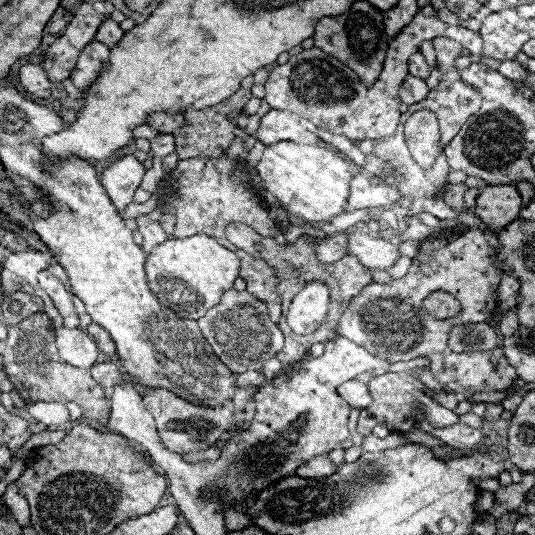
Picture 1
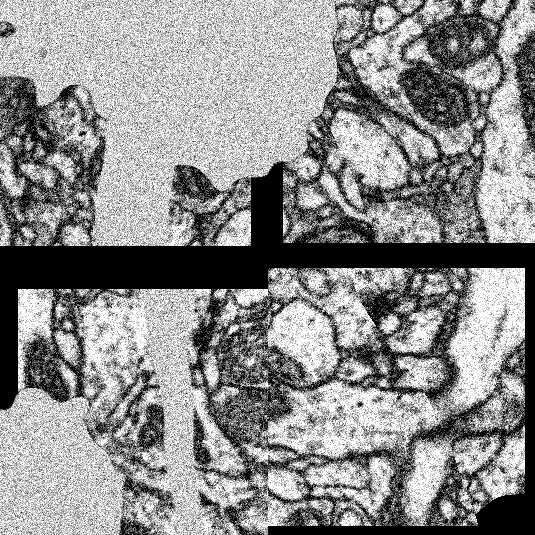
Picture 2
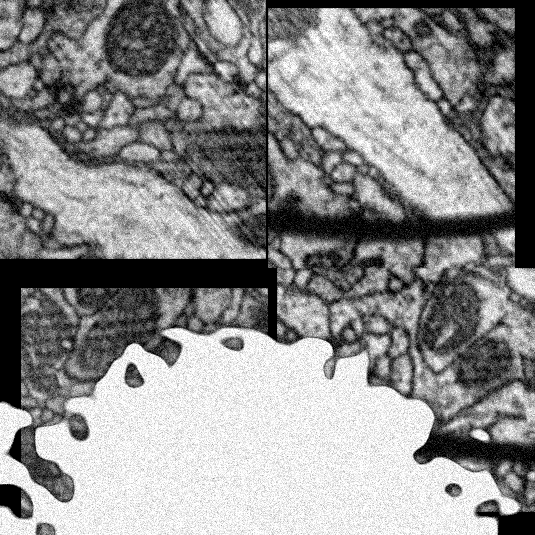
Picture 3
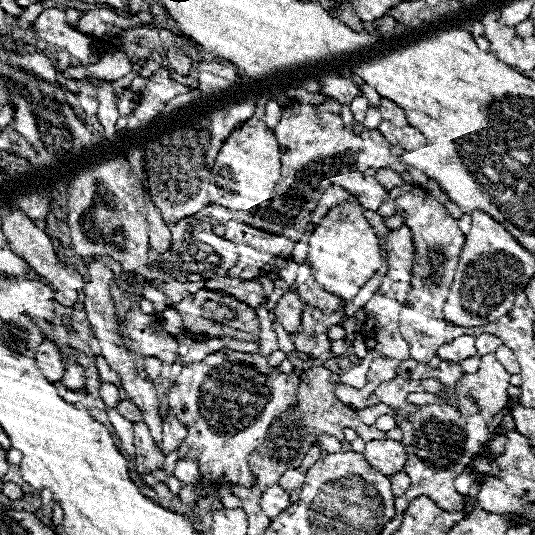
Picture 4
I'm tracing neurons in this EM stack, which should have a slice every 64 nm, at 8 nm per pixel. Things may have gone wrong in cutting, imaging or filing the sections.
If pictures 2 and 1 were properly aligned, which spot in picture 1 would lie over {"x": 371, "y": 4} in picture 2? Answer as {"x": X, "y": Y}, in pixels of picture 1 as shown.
{"x": 430, "y": 95}

